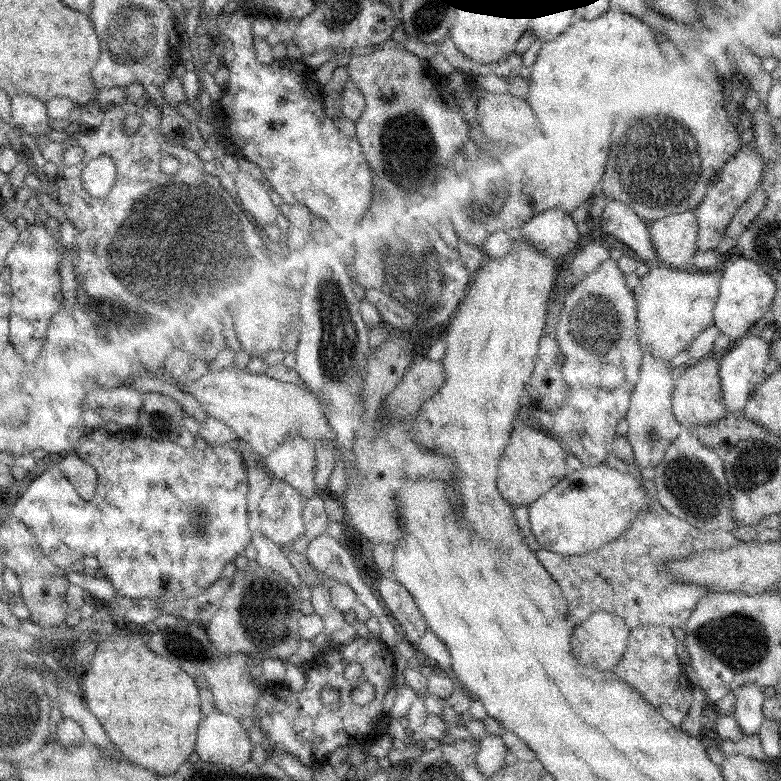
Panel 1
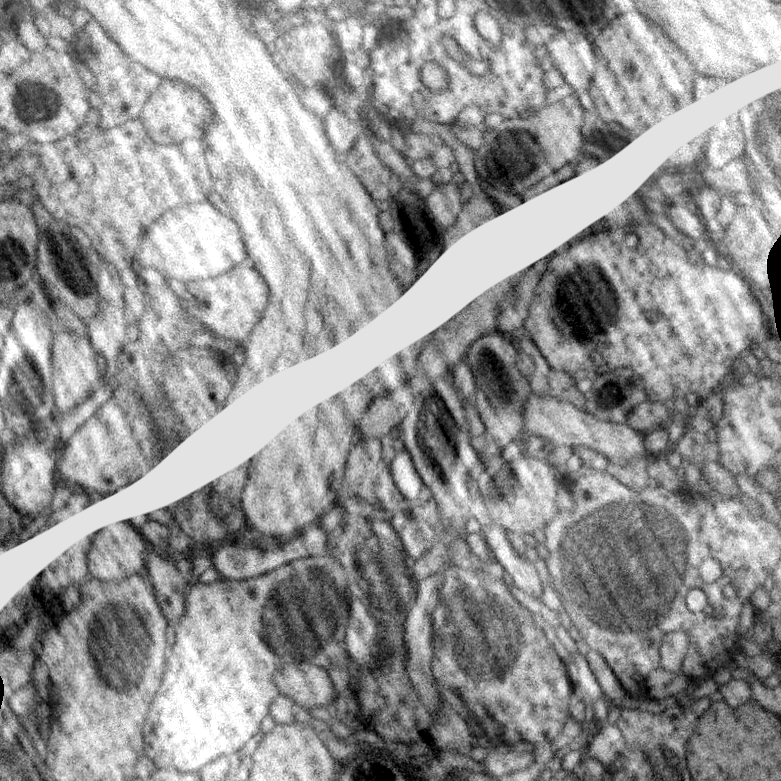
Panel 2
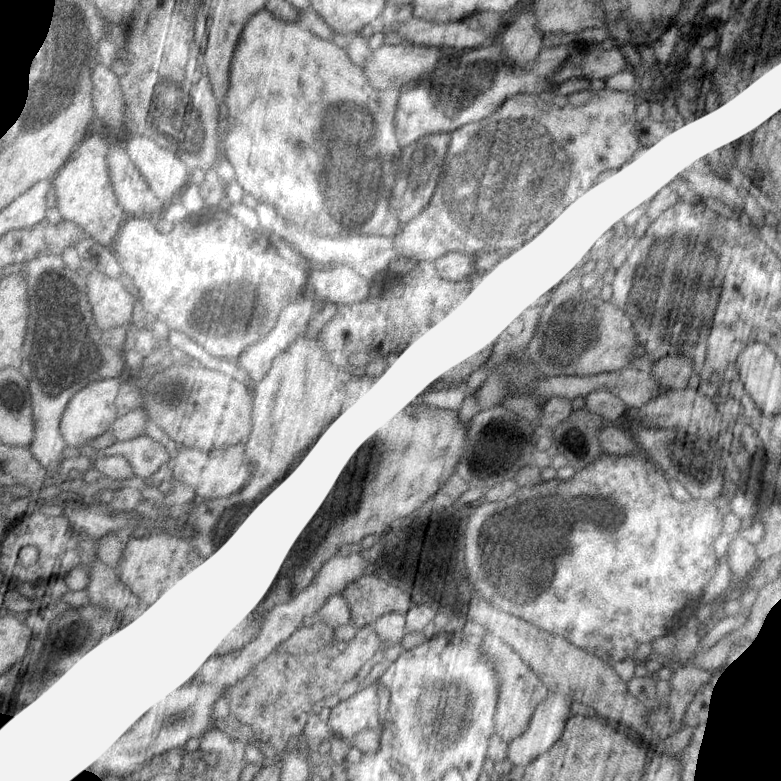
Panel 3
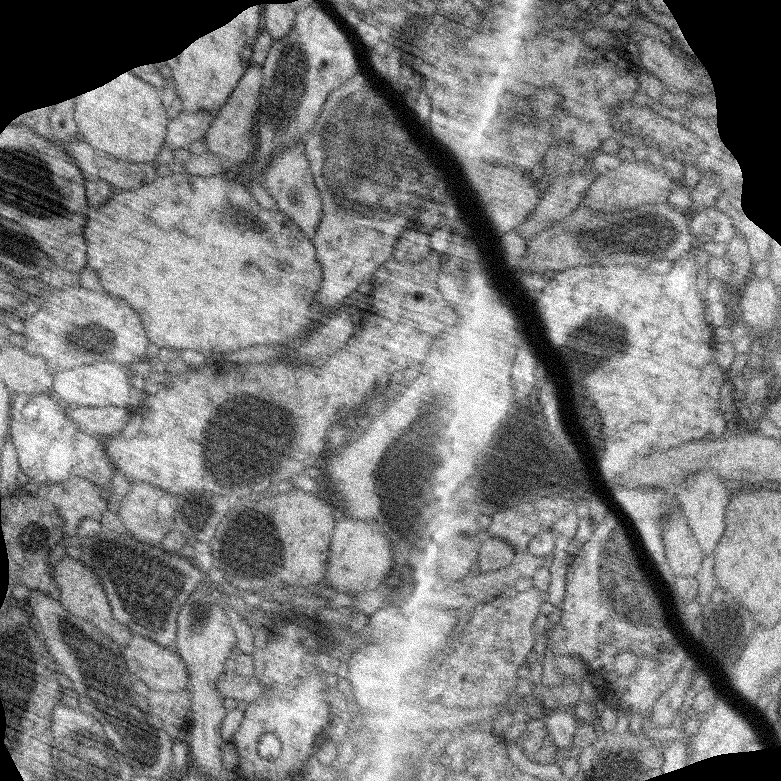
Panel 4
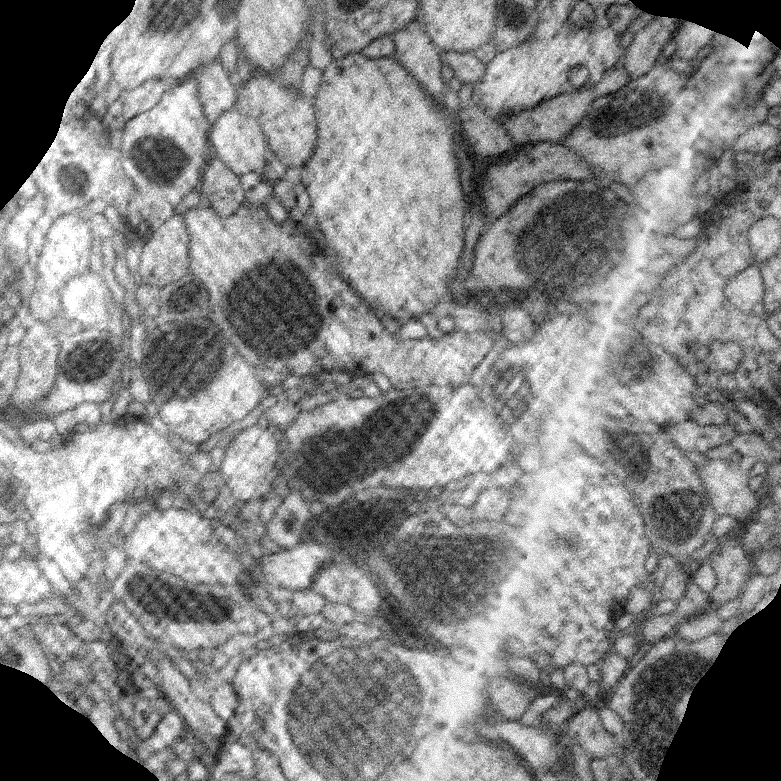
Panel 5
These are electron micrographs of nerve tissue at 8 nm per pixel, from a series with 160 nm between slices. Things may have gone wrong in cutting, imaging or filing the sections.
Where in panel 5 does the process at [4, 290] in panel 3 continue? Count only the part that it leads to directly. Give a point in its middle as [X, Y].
[64, 253]

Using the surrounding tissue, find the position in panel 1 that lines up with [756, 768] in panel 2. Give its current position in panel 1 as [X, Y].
[27, 39]

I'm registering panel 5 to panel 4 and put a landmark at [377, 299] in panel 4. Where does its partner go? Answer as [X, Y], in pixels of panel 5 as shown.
[443, 323]

